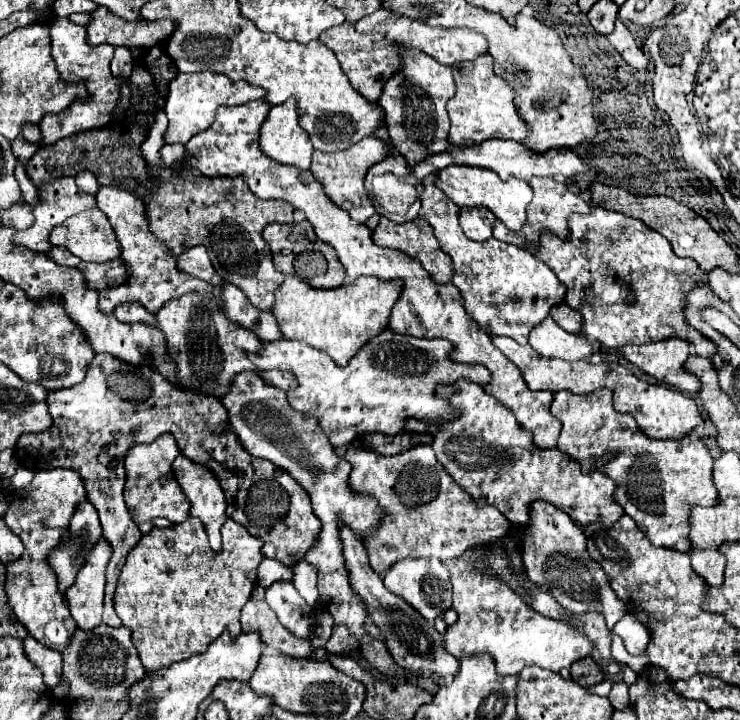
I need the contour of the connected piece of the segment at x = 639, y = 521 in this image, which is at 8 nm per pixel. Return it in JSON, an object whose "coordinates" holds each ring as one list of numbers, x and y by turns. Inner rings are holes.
{"coordinates":[[608,388,594,390,590,394,572,394,572,392,556,392,552,400,552,414,562,422,562,432,558,438,558,448,566,452,572,460,582,464,582,470,600,470,608,474,616,482,616,502,624,508,624,512,634,518,636,526,646,534,646,538,654,546,672,548,678,552,688,552,688,514,694,504,698,506,714,506,716,504,716,488,712,484,712,456,708,448,702,444,700,438,684,436,682,440,652,440,648,438,636,420,630,414,620,414,612,406,612,392],[604,454,614,454,614,458,604,464,596,466,596,458]]}

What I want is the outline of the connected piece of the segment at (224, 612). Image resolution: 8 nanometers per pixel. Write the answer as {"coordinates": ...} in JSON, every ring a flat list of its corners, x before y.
{"coordinates":[[188,516,182,524,172,524,168,528,152,528,150,534,130,550,122,574,118,578,114,610,122,624,132,630,132,642,140,654,142,666,148,672,158,672,174,662,196,656,208,648,208,644,218,638,224,630,238,638,240,634,240,610,248,602,252,588,256,586,256,568,262,562,262,540,248,534,248,530,234,520,224,524,222,532,222,552,212,552,208,546,204,524,198,518]]}

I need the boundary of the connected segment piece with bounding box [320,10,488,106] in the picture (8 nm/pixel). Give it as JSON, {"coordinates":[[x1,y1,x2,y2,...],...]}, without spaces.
{"coordinates":[[376,10,356,24,344,22,336,28,328,28,320,34,320,42,336,54,342,72,348,76,352,86,374,106,378,106,384,82,392,78,392,74,396,74,396,68,400,68,400,52,404,48,418,48,448,66,464,60,474,60,480,54,488,52,488,42,484,40,484,36,472,30,432,28,424,22,416,22,388,10]]}

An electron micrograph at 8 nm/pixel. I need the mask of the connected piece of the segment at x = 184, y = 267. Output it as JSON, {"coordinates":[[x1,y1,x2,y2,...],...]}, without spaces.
{"coordinates":[[194,246,194,248,184,250,178,256,178,266,180,266,182,272,186,272,190,276,196,276,200,280,208,280,210,282,212,276,214,276,214,266,212,266,204,246]]}

